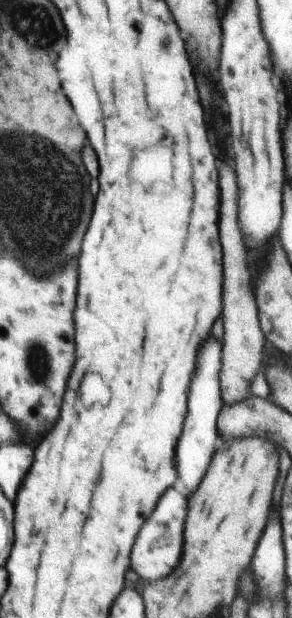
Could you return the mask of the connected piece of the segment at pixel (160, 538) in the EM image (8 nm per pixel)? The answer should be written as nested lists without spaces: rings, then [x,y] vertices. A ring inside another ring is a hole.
[[[168,488],[166,494],[160,498],[156,510],[144,522],[144,526],[138,532],[138,538],[132,548],[132,568],[138,572],[144,580],[160,580],[166,578],[180,562],[180,554],[184,546],[184,527],[188,512],[186,512],[187,498],[178,490]]]

